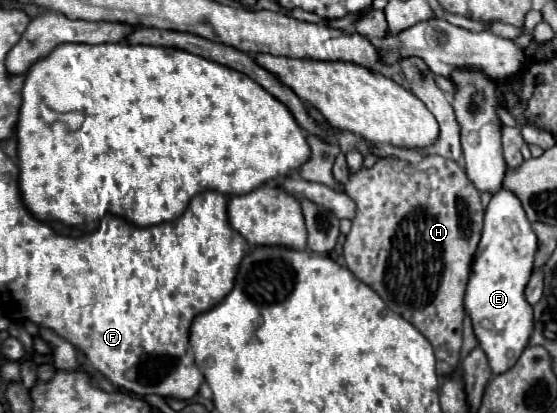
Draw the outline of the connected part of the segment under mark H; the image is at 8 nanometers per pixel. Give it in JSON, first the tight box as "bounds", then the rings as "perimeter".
{"bounds":[333,152,483,374],"perimeter":[[[341,152],[335,160],[333,176],[337,182],[345,184],[347,196],[357,204],[353,226],[343,246],[347,268],[357,280],[373,288],[393,312],[409,320],[431,342],[437,358],[437,374],[451,374],[459,364],[461,324],[465,316],[463,298],[483,228],[479,192],[457,162],[441,156],[425,156],[419,164],[391,156],[377,160],[373,168],[361,168],[351,176],[345,164],[345,154]]]}

